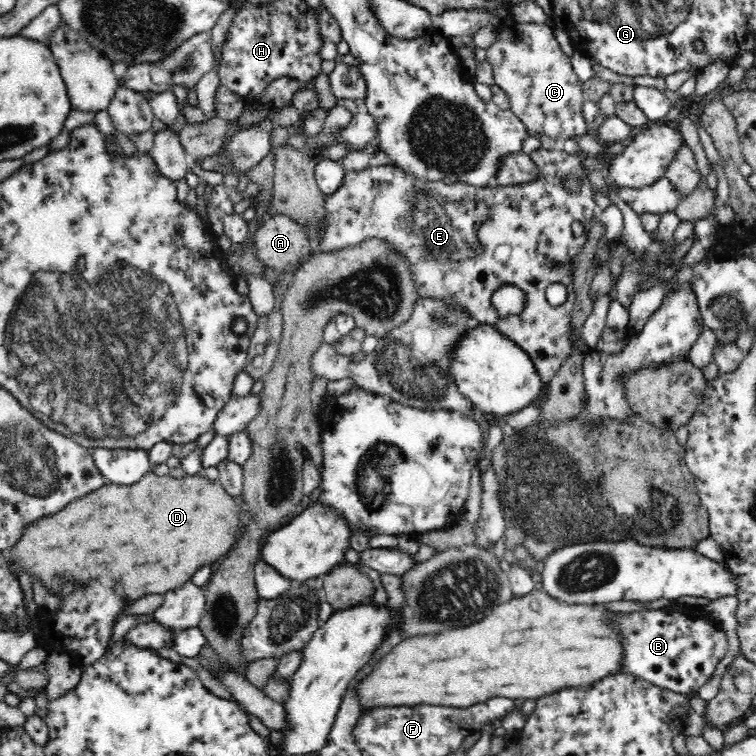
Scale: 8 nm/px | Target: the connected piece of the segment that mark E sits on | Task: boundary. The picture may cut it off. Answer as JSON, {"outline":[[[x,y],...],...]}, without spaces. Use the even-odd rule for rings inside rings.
{"outline":[[[540,147],[530,153],[530,157],[540,167],[542,176],[518,186],[510,184],[475,188],[440,185],[404,174],[393,164],[369,165],[364,170],[347,171],[340,188],[332,194],[323,195],[325,211],[321,220],[318,220],[318,228],[314,228],[319,236],[310,241],[311,252],[334,253],[344,248],[357,247],[372,238],[388,240],[398,251],[409,257],[414,279],[417,280],[418,296],[438,297],[448,304],[468,307],[482,325],[493,326],[526,351],[534,361],[542,381],[550,382],[571,351],[568,323],[575,303],[575,292],[566,264],[569,264],[572,257],[578,256],[581,248],[587,244],[593,210],[596,209],[595,188],[582,165],[586,154],[581,150],[577,154],[568,154],[561,147],[553,150]],[[564,180],[576,180],[578,190],[564,190]],[[552,261],[558,261],[560,266],[553,268]],[[554,282],[561,282],[567,290],[567,299],[559,306],[552,306],[546,301],[546,290]],[[502,286],[513,286],[524,293],[525,301],[518,314],[500,315],[492,305],[494,292]]]}

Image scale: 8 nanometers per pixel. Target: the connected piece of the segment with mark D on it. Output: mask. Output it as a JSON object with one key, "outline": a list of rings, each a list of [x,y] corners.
{"outline":[[[150,471],[142,479],[129,487],[119,487],[118,485],[108,484],[102,485],[98,490],[93,490],[87,496],[80,498],[80,500],[74,500],[70,504],[66,504],[66,508],[62,508],[60,512],[56,512],[54,516],[46,516],[46,520],[38,520],[34,524],[28,524],[18,542],[10,548],[10,554],[8,554],[8,566],[12,570],[12,574],[16,574],[16,578],[20,576],[16,568],[22,570],[22,574],[26,574],[28,578],[36,578],[40,582],[40,586],[44,586],[52,596],[58,596],[60,600],[64,600],[64,590],[68,586],[76,586],[76,588],[86,588],[90,586],[94,580],[102,580],[102,576],[112,576],[112,586],[116,588],[118,594],[126,600],[129,604],[131,600],[138,600],[142,596],[147,594],[161,594],[165,592],[182,588],[190,576],[204,564],[210,564],[212,560],[216,560],[218,556],[222,556],[232,544],[234,544],[234,538],[238,536],[238,510],[236,510],[236,504],[234,500],[230,500],[230,495],[222,488],[220,482],[208,482],[208,479],[200,477],[199,475],[184,476],[182,478],[171,478],[168,475],[156,475]]]}

